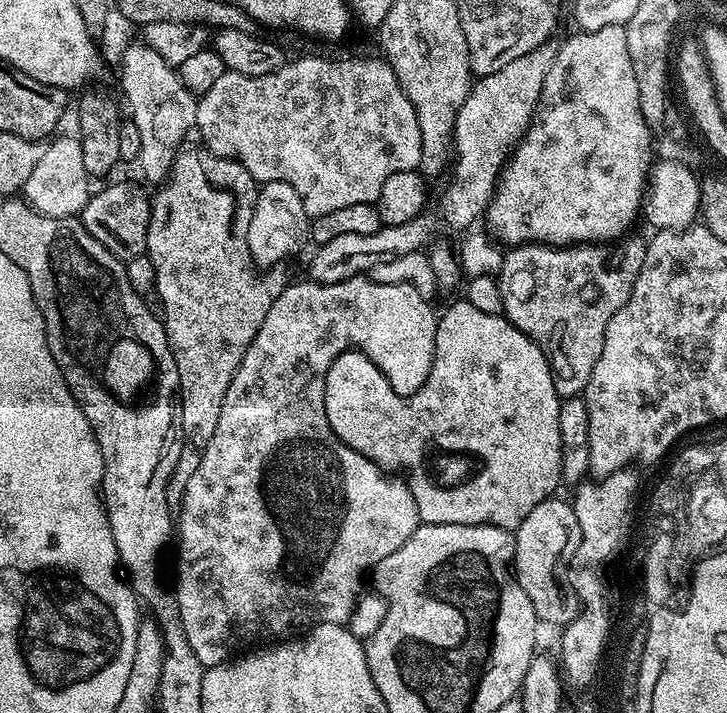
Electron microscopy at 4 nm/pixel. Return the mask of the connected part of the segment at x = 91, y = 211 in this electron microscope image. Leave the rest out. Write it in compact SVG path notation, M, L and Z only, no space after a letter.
M120 180L101 192L93 191L88 197L86 206L80 212L78 219L86 226L86 230L106 250L110 250L118 259L127 262L135 256L147 253L146 234L150 226L150 210L152 202L149 193L144 193L136 184L128 180Z

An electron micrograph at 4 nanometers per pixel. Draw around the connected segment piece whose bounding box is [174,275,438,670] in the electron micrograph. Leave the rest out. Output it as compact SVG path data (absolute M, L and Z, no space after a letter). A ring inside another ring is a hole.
M367 275L355 276L349 280L334 282L333 284L317 284L316 281L311 278L304 278L301 284L296 284L296 282L289 283L288 287L282 290L282 294L278 294L274 306L270 306L270 314L266 314L266 322L262 322L262 326L258 326L258 334L254 334L254 342L250 342L250 346L246 350L246 354L242 358L242 362L238 366L234 378L230 382L230 390L226 390L226 402L222 402L222 415L218 418L218 426L214 429L214 438L210 438L210 442L202 454L202 462L198 462L198 470L194 470L194 474L190 474L190 482L186 482L184 496L178 505L178 540L180 536L180 553L176 556L176 588L174 587L174 595L180 607L180 625L184 628L186 642L190 642L190 650L194 650L194 654L198 654L198 662L202 662L202 666L205 670L213 668L215 664L225 663L229 658L235 657L241 650L248 650L253 646L260 646L265 642L275 641L277 638L288 634L283 634L283 632L288 632L291 628L304 628L300 630L308 630L318 624L347 625L349 623L348 619L352 616L352 611L356 608L356 599L360 596L360 579L362 579L364 575L365 579L365 577L375 569L376 564L382 562L382 558L394 554L394 550L398 550L398 546L402 546L402 542L406 542L406 538L410 538L410 534L414 534L414 530L420 527L422 521L418 510L414 506L414 502L410 498L405 498L405 485L401 483L401 481L399 484L398 481L391 480L391 478L388 477L391 475L389 475L385 469L379 468L374 462L370 462L370 458L358 454L353 448L348 448L336 437L334 430L330 426L330 418L326 418L324 391L326 390L326 374L330 370L334 358L338 358L338 354L349 350L359 350L366 354L366 358L370 358L370 362L374 362L374 366L378 366L378 370L382 370L382 374L386 378L386 382L390 382L394 394L409 396L417 392L426 382L426 378L430 374L432 363L434 362L434 338L436 337L438 312L437 309L434 310L432 307L433 305L426 298L422 298L422 294L418 294L418 290L414 290L414 286L410 286L409 284L386 286L386 282L374 282L368 279Z

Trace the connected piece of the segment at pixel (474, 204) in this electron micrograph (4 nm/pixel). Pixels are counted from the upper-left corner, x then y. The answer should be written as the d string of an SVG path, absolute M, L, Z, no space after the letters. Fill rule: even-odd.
M556 42L543 44L538 46L538 50L530 50L530 54L514 58L514 62L506 62L502 70L479 77L473 83L454 122L454 159L450 164L452 177L440 192L440 216L446 227L456 232L463 228L471 229L471 224L487 213L488 203L496 192L496 181L508 163L512 149L528 129L546 82L546 74L550 74L550 66L554 66L559 49L560 44Z

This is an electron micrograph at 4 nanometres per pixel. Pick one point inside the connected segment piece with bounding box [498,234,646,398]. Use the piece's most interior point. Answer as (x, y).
(562, 297)

